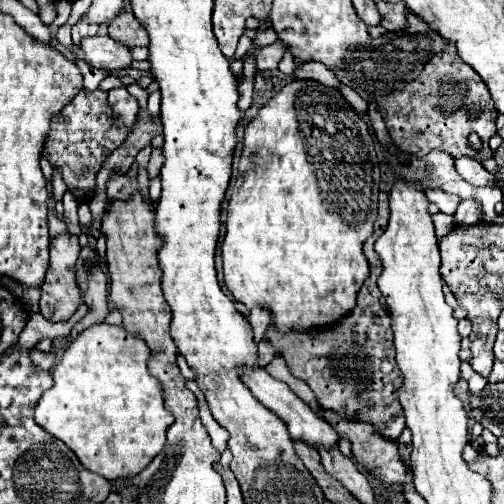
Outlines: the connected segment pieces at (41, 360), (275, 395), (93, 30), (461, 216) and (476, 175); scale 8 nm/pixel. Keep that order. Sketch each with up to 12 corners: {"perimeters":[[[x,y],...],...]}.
{"perimeters":[[[33,350],[31,360],[43,370],[57,362],[55,352]],[[239,368],[251,394],[275,412],[293,440],[337,444],[335,430],[285,382]],[[77,22],[71,30],[73,44],[79,46],[83,38],[97,36],[97,24]],[[463,200],[455,212],[457,224],[481,222],[481,204]],[[471,158],[455,160],[457,172],[473,186],[495,186],[495,176]]]}

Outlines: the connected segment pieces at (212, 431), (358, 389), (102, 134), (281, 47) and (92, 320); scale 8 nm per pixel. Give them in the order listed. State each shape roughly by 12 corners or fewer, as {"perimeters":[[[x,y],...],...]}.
{"perimeters":[[[187,382],[197,396],[201,420],[219,452],[227,448],[229,432],[215,422],[203,392]],[[389,202],[363,246],[371,274],[345,320],[267,336],[321,408],[397,440],[405,414],[379,304]],[[81,90],[53,120],[41,154],[75,200],[131,128],[107,92]],[[287,44],[257,50],[257,70],[275,70]],[[85,246],[77,260],[77,284],[91,306],[73,328],[103,322],[107,310],[107,272],[97,252]]]}

